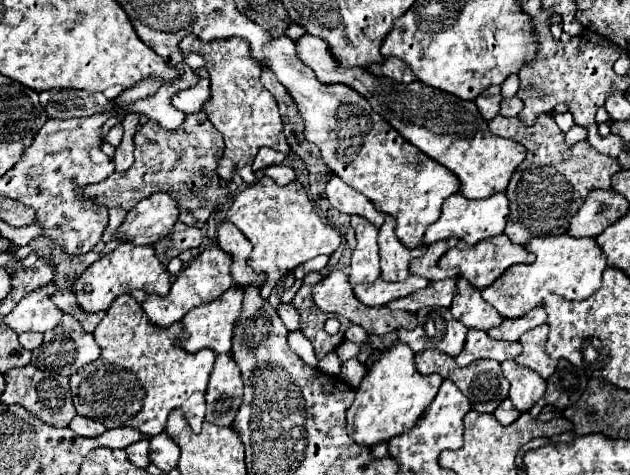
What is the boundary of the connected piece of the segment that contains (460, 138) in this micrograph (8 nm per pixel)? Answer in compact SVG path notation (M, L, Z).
M307 34L297 40L297 54L323 84L345 84L353 88L407 142L449 168L461 180L461 194L467 198L487 198L495 192L503 192L513 170L525 158L525 148L515 140L501 138L489 132L487 122L481 118L473 102L459 100L457 96L439 92L437 88L427 88L425 84L419 84L419 80L413 80L411 84L395 84L385 76L371 74L367 68L339 68L327 44L323 44L323 40L319 40L317 36Z

